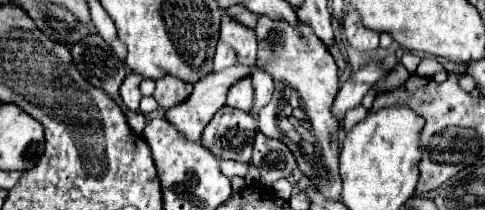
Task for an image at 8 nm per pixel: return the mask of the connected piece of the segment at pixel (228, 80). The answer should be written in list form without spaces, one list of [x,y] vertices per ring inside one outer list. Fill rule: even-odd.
[[[234,65],[234,67],[228,67],[228,69],[222,69],[222,71],[216,71],[216,73],[210,73],[206,75],[204,79],[200,79],[196,85],[194,85],[194,91],[192,95],[180,103],[178,107],[172,107],[168,109],[164,115],[166,119],[180,131],[184,133],[188,139],[192,141],[200,141],[200,135],[204,131],[204,127],[210,123],[210,119],[220,111],[222,105],[226,105],[226,91],[238,83],[238,79],[244,79],[244,77],[250,77],[258,67],[242,67],[242,65]]]

